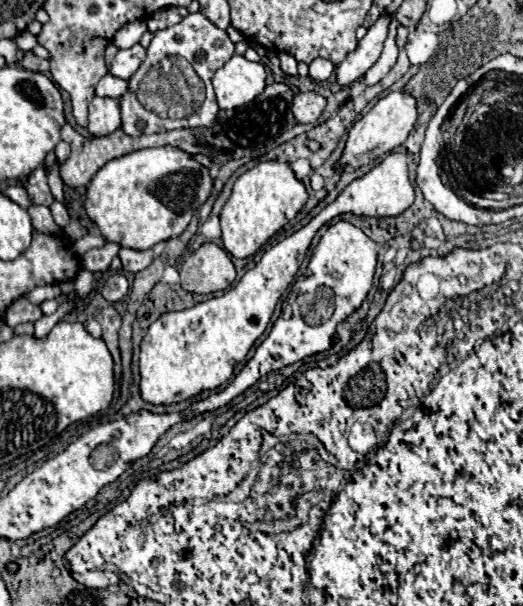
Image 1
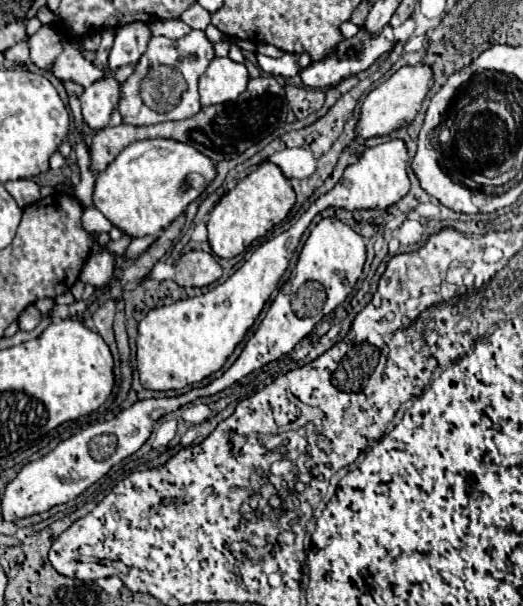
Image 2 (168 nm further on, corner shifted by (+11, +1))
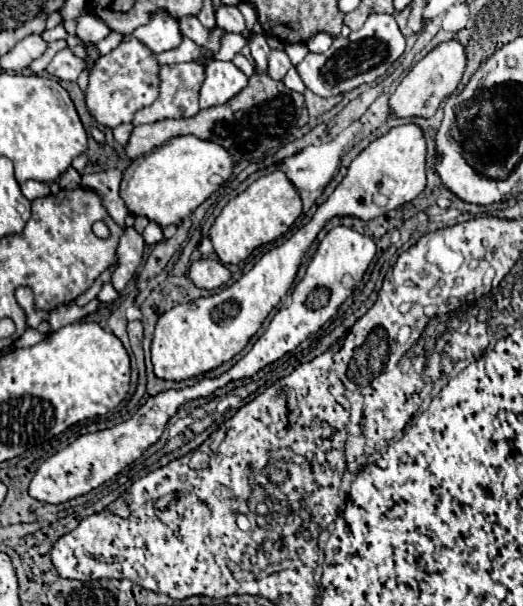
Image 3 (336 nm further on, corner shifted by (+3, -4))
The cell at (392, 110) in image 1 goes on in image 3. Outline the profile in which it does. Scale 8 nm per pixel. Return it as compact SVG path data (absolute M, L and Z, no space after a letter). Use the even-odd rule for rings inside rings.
M447 41L437 45L431 53L427 53L399 83L395 93L389 97L389 111L397 119L407 119L407 117L423 117L429 119L435 115L439 109L441 101L447 99L451 93L455 93L461 75L465 71L465 49L457 41Z

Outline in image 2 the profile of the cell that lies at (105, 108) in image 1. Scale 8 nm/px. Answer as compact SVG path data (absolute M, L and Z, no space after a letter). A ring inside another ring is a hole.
M107 70L101 80L93 82L81 94L83 120L93 130L105 128L111 118L111 112L119 106L119 94L121 94L121 82L115 80L113 70Z

